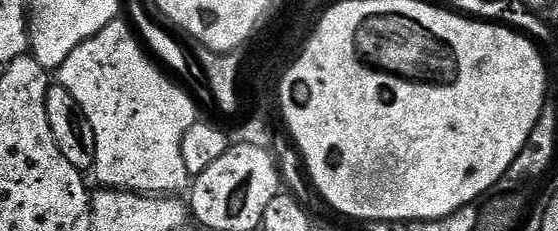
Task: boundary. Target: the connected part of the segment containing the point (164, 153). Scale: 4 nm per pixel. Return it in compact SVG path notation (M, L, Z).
M116 18L96 36L81 42L81 46L77 46L77 50L73 50L69 58L65 58L63 65L57 69L57 83L69 90L73 98L77 98L77 106L81 106L85 118L89 118L89 126L93 126L93 175L100 180L103 188L118 188L124 192L152 196L179 194L179 191L183 187L184 191L189 184L185 160L181 158L181 138L185 136L185 130L189 130L189 126L197 122L195 104L170 75L162 76L158 72L160 69L151 68L150 63L152 64L152 61L130 23L126 19Z

